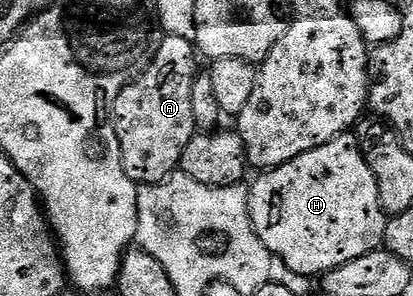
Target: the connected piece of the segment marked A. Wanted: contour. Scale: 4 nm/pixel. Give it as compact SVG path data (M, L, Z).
M166 34L160 44L160 52L152 60L152 64L137 80L130 82L116 96L112 117L116 136L120 140L120 152L124 160L124 172L139 187L154 186L164 182L181 167L184 148L188 148L188 140L196 133L194 113L192 112L192 86L198 79L199 51L189 38L181 38L175 34Z

